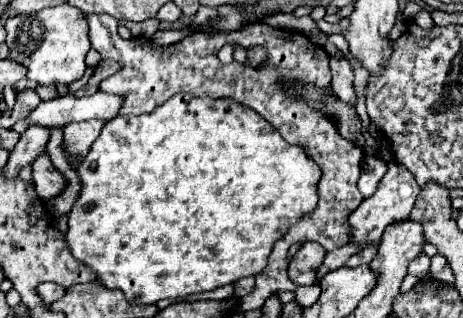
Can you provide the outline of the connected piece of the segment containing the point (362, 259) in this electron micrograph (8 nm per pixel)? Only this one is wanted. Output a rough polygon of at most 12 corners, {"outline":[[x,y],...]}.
{"outline":[[376,246],[364,248],[356,256],[352,256],[344,266],[370,264],[376,256]]}

